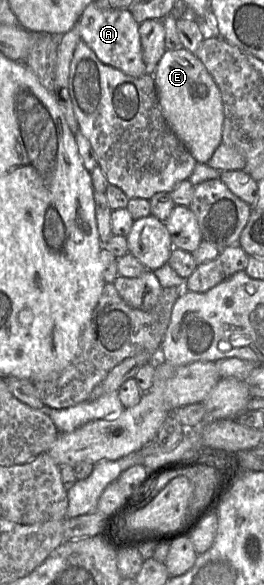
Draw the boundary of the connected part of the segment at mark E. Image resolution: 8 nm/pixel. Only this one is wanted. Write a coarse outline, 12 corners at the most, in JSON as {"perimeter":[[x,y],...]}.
{"perimeter":[[185,48],[153,73],[162,115],[198,163],[222,141],[218,86]]}

